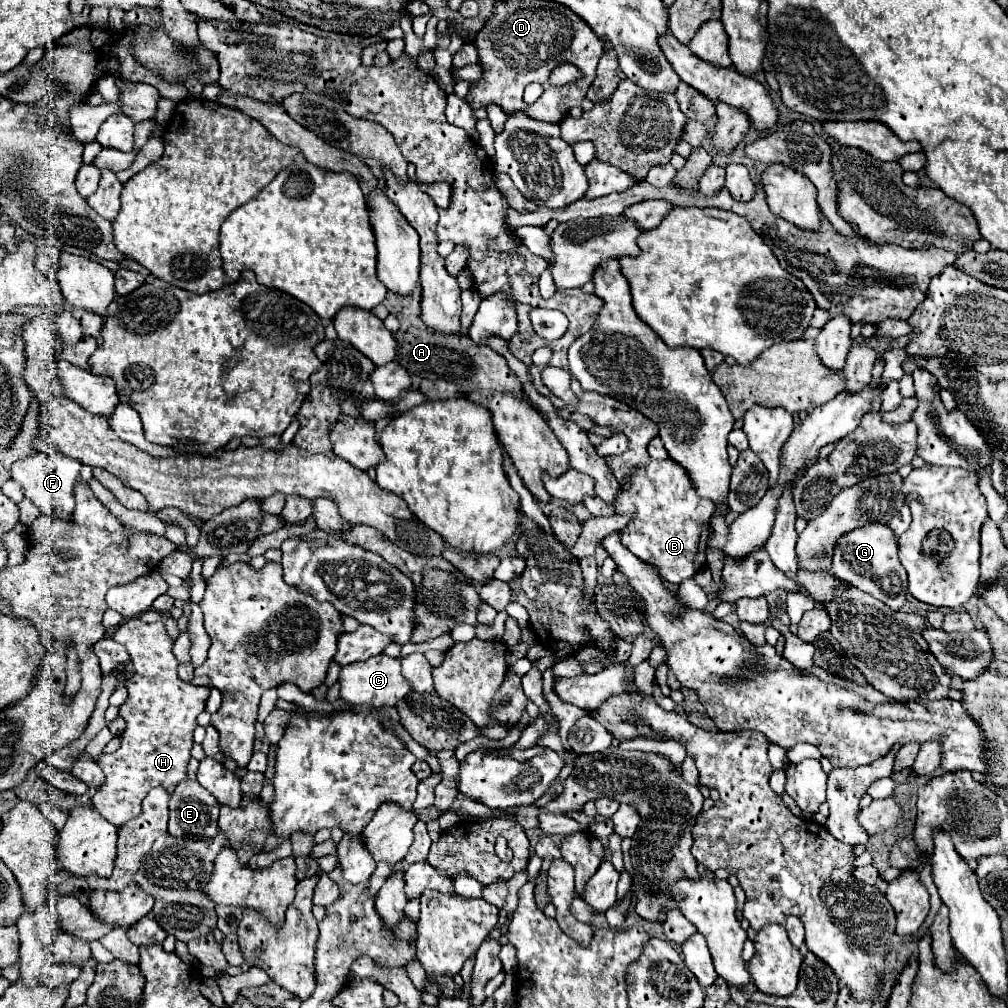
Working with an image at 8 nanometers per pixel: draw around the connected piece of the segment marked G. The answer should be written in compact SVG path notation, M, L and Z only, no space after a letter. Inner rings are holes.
M867 522L861 528L845 532L833 548L831 570L835 572L835 576L849 582L851 586L881 600L891 610L899 610L905 604L907 572L899 560L897 540L895 540L891 528L887 528L887 524Z

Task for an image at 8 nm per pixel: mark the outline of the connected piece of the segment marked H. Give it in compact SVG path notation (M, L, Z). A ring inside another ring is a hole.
M129 618L113 634L113 640L123 644L133 656L135 674L127 682L129 698L119 708L127 722L121 734L121 748L113 754L103 754L99 764L105 772L105 782L93 794L93 806L111 824L125 824L141 812L141 800L153 786L163 784L169 792L187 778L191 758L195 718L205 710L209 698L207 686L195 686L177 676L177 658L173 656L173 640L163 622L147 624L139 618Z

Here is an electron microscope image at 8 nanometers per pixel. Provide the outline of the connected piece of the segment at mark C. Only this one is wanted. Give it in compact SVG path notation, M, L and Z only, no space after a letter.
M387 654L373 656L365 662L349 664L341 670L339 676L341 684L341 698L349 704L371 704L371 706L395 706L403 696L411 692L411 684L403 680L401 676L401 664L399 658L391 658Z

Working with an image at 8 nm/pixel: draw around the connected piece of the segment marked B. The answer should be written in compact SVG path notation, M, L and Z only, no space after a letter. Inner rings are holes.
M665 458L661 462L661 470L655 470L659 474L649 474L645 468L635 468L635 476L631 476L631 484L627 488L619 488L619 496L615 498L615 512L617 514L629 514L631 522L621 530L621 542L641 560L647 564L653 564L659 568L659 574L669 584L681 584L683 580L693 578L705 564L697 564L701 534L707 536L709 518L715 512L715 504L711 500L701 498L695 492L695 486L691 484L691 478L687 476L685 468L681 464L675 464L671 458Z

